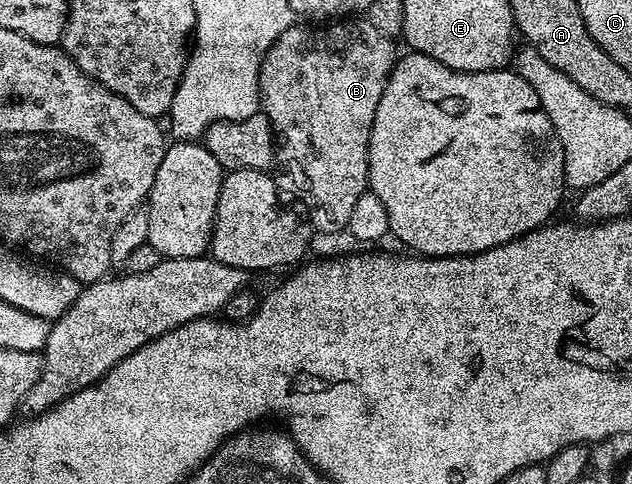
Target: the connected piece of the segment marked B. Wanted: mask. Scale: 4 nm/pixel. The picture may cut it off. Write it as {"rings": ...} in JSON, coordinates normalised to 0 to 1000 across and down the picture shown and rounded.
{"rings":[[[554,37],[546,45],[522,45],[514,54],[462,54],[427,99],[410,165],[411,215],[434,258],[443,304],[437,339],[472,413],[497,430],[487,455],[509,479],[541,479],[570,405],[582,393],[585,370],[585,279],[595,244],[595,223],[614,178],[617,147],[625,136],[625,85],[601,70],[584,39]]]}

